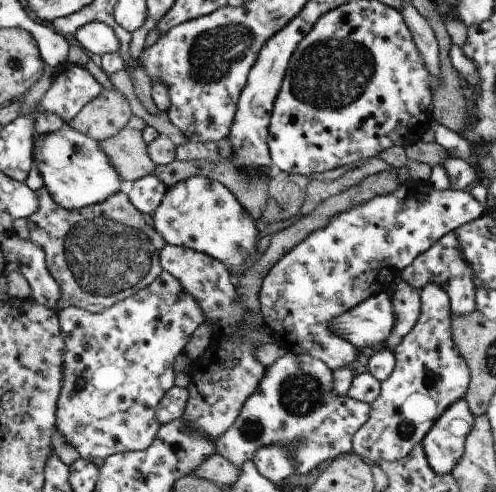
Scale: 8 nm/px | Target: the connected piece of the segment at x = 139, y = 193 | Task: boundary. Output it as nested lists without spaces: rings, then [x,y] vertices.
[[[152,174],[135,181],[127,198],[139,212],[153,214],[162,203],[166,192],[168,192],[166,184]]]

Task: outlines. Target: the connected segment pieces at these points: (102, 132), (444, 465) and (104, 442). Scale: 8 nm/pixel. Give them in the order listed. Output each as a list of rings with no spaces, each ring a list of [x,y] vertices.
[[[105,89],[100,92],[97,98],[88,102],[88,104],[72,118],[72,122],[68,122],[68,125],[72,126],[77,132],[85,134],[93,140],[102,142],[122,131],[132,116],[133,113],[131,112],[130,104],[124,94],[116,89]]]
[[[466,398],[456,400],[440,416],[422,440],[428,464],[436,474],[449,474],[464,455],[466,436],[475,416],[470,413]]]
[[[163,271],[152,284],[100,313],[70,306],[59,311],[58,317],[66,354],[55,429],[60,431],[70,446],[82,455],[89,455],[92,460],[106,460],[111,455],[127,451],[147,450],[160,428],[155,420],[155,409],[164,394],[175,386],[176,358],[184,353],[192,334],[204,323],[204,314],[198,302],[184,292],[182,284],[172,274]]]

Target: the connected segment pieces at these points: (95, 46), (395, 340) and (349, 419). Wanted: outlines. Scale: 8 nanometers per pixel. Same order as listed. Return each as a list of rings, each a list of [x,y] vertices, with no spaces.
[[[90,22],[76,30],[71,41],[86,53],[102,57],[104,54],[118,53],[121,45],[116,32],[102,22]]]
[[[402,282],[392,295],[396,322],[394,322],[394,328],[392,328],[392,332],[390,332],[390,338],[386,338],[384,344],[388,349],[391,350],[398,346],[400,340],[414,328],[414,324],[416,324],[420,313],[420,293],[421,286],[414,288],[414,286],[410,286],[408,282]]]
[[[287,353],[266,367],[263,376],[234,425],[218,438],[216,454],[242,468],[262,446],[296,446],[294,474],[308,475],[320,463],[353,450],[354,434],[368,421],[371,404],[336,396],[334,372],[323,361],[308,354]]]

